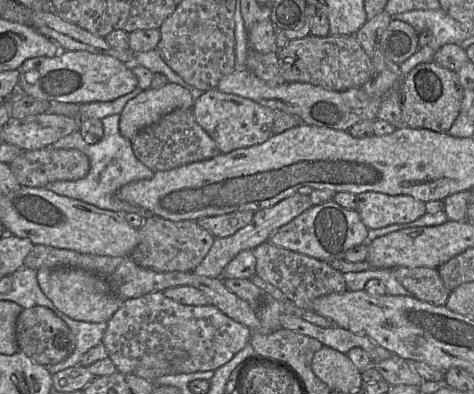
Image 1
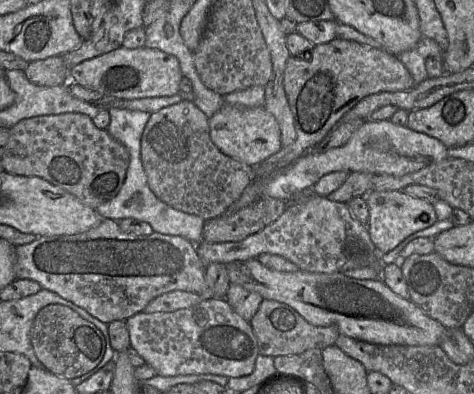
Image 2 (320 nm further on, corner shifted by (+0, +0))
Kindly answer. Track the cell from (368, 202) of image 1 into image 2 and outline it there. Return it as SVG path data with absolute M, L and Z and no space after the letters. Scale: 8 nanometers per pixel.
M372 190L366 195L366 202L369 207L367 229L378 254L388 253L411 234L428 228L438 221L432 203L408 195L403 190Z

